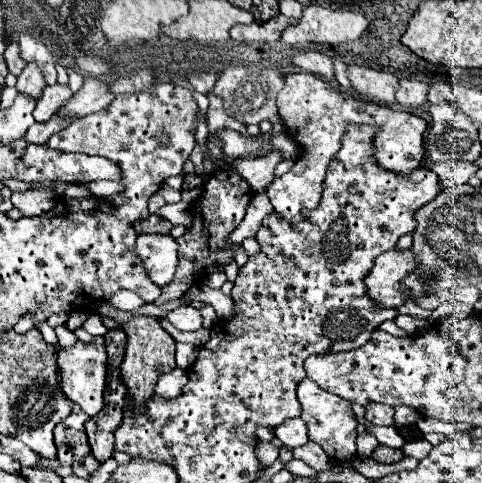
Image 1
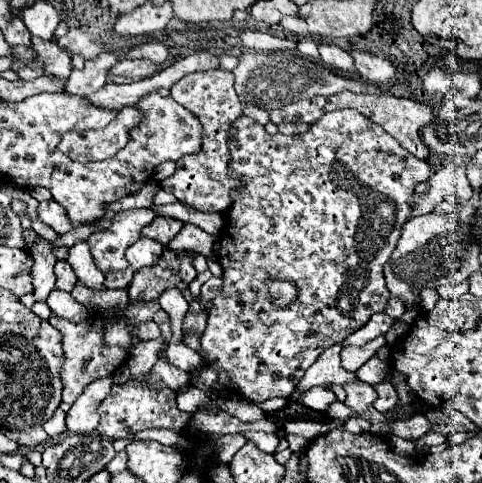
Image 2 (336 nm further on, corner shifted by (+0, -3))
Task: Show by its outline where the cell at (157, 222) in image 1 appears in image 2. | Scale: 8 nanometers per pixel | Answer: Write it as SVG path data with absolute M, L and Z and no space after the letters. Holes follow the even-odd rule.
M157 217L153 219L153 223L147 227L141 229L141 235L143 237L149 237L149 239L155 239L159 241L161 245L169 245L169 241L183 229L183 221L177 221L177 219L171 219L171 217Z

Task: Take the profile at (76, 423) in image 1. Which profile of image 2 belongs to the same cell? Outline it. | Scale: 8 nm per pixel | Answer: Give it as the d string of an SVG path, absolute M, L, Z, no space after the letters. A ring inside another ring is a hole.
M61 409L55 411L55 415L51 419L45 421L43 429L49 433L49 437L59 437L59 435L65 435L67 427L65 427L65 413Z

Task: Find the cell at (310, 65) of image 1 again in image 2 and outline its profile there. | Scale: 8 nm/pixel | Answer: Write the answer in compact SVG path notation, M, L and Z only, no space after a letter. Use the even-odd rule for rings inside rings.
M245 31L241 33L241 41L245 47L255 49L255 51L277 51L277 49L297 49L295 41L287 41L287 39L279 39L273 37L269 33L261 33L261 31Z

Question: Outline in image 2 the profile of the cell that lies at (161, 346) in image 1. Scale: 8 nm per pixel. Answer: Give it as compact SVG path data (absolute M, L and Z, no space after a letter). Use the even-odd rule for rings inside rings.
M171 249L163 251L159 263L139 269L127 289L131 303L155 301L167 289L189 289L189 283L197 277L195 267L191 265L191 255L177 255Z

